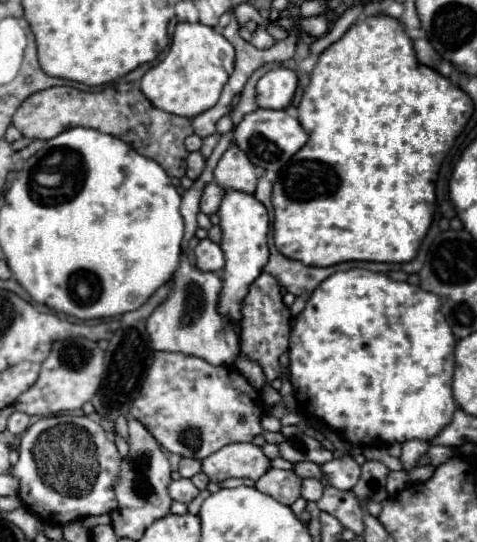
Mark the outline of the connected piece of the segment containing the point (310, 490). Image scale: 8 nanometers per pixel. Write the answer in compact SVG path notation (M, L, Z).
M307 478L307 480L303 480L303 486L301 486L301 496L303 496L305 500L313 500L313 502L317 502L317 500L321 498L323 490L325 490L325 486L323 486L319 480Z

